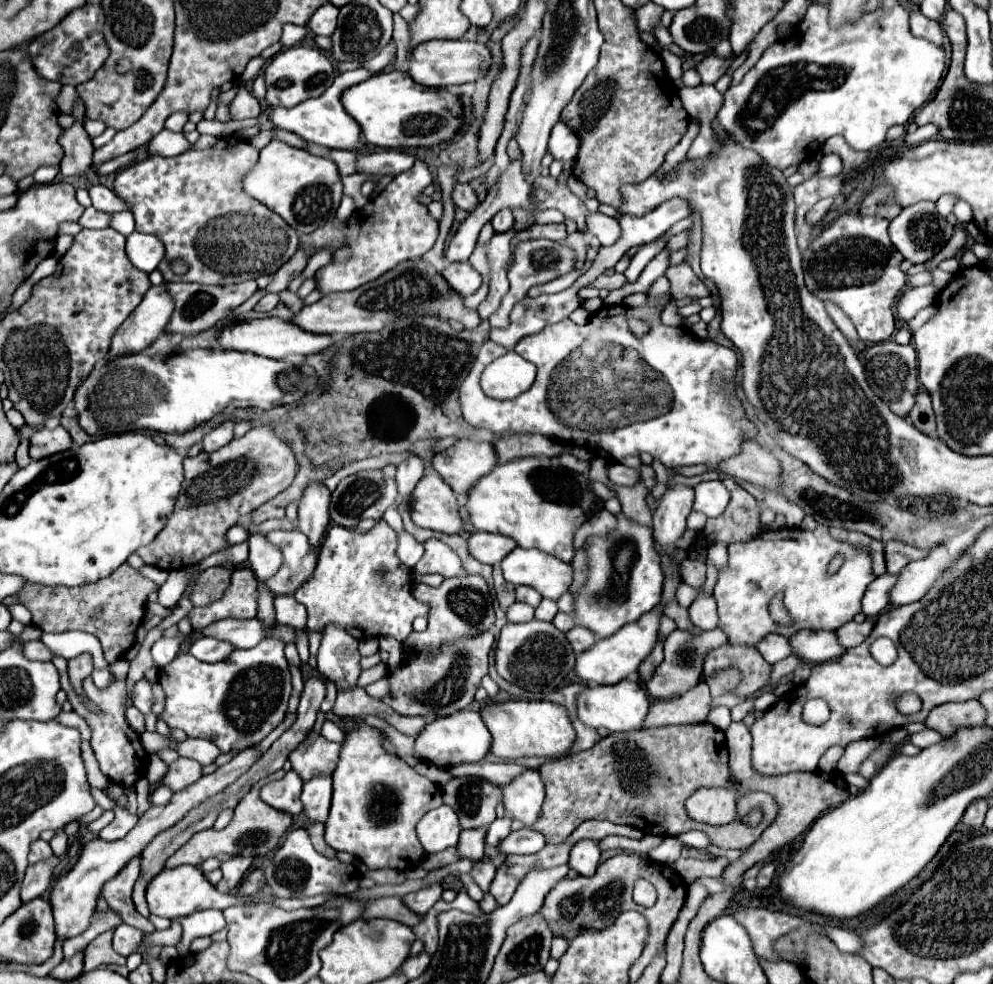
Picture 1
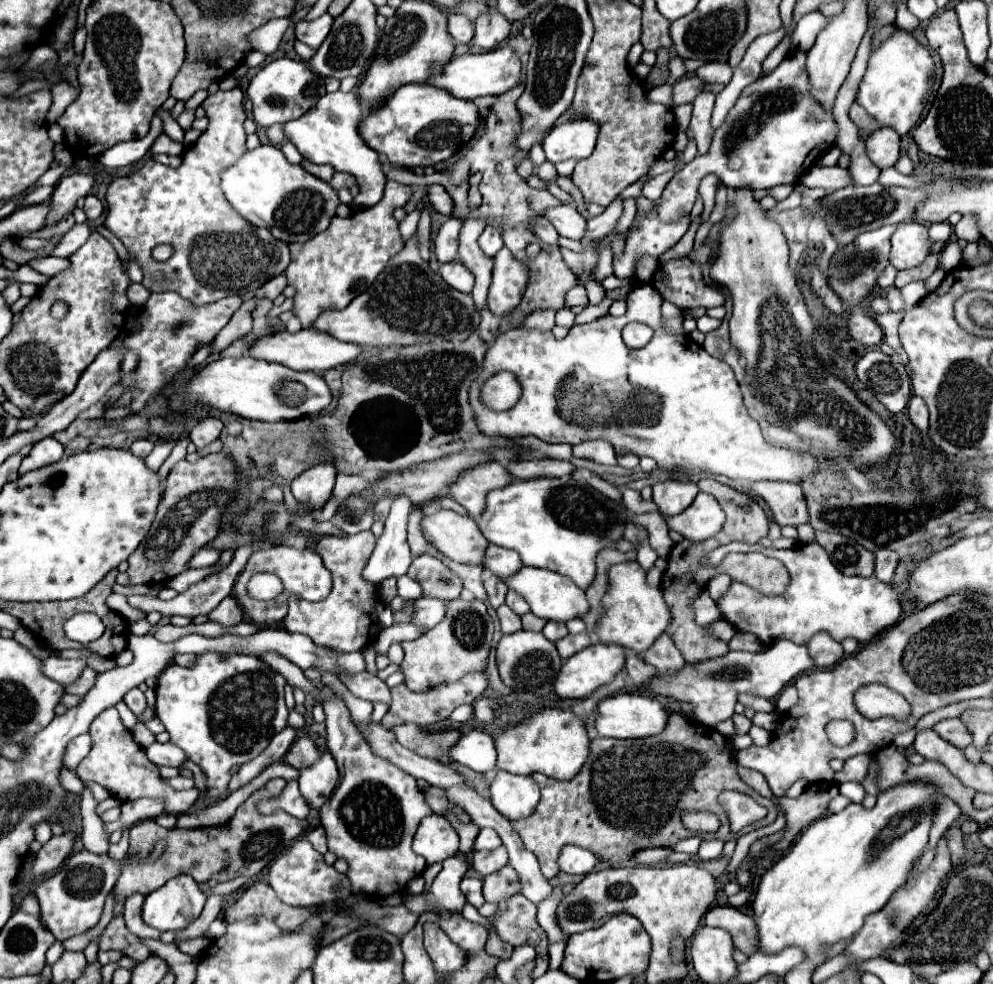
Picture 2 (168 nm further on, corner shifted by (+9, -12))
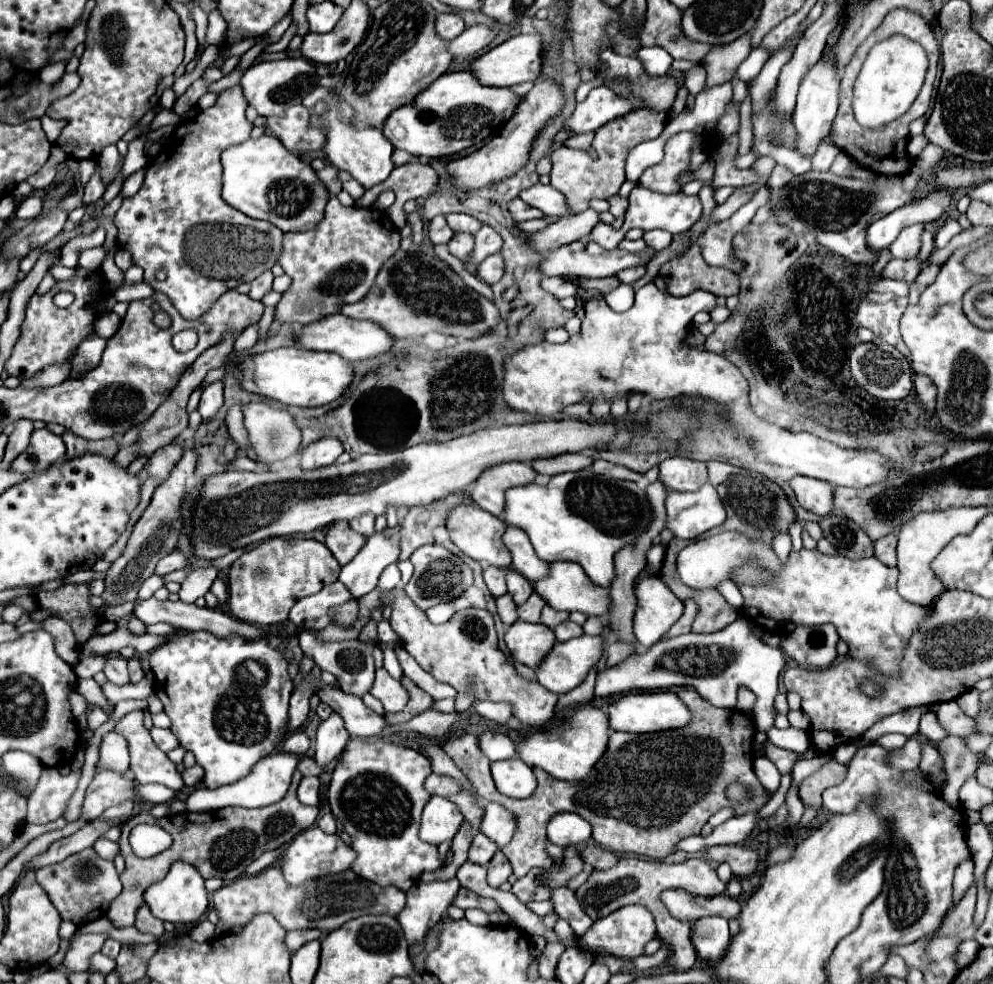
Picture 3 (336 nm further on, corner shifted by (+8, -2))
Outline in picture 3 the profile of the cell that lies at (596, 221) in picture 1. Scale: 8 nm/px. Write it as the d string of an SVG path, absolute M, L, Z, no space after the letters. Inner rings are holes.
M537 183L535 187L529 187L529 189L523 189L519 193L519 197L529 203L531 207L537 207L541 209L545 215L565 215L567 213L567 203L565 203L565 197L553 189L551 185L543 185L543 183Z

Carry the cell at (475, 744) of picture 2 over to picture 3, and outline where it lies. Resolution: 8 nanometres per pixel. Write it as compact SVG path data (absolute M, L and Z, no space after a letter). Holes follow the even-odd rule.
M483 733L479 737L479 747L481 751L485 751L485 755L491 761L499 761L499 759L511 759L517 757L517 749L515 749L515 741L509 735L503 733Z

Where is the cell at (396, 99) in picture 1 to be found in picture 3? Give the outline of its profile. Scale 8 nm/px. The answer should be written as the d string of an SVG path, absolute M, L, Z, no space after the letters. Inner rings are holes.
M471 71L445 73L431 87L417 95L415 103L399 107L385 121L383 135L395 149L403 149L415 157L447 157L483 143L487 137L501 131L503 123L515 113L521 97L511 89L487 87L477 83L479 79Z

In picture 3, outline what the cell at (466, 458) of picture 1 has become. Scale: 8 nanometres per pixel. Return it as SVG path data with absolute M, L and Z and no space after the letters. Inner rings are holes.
M503 463L501 467L491 467L469 487L469 497L485 511L501 517L505 513L505 491L519 485L533 483L537 473L531 463Z

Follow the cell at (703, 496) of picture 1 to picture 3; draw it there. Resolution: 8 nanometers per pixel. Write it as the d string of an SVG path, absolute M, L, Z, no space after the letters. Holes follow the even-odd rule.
M711 483L697 491L669 491L665 509L665 527L679 539L695 539L725 521L725 507Z

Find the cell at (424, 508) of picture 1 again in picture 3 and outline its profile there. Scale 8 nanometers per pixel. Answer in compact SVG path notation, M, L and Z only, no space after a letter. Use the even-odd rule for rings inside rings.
M459 505L449 513L447 529L449 529L451 541L467 557L471 557L471 559L475 559L475 561L479 561L483 565L493 565L493 567L501 567L501 569L507 569L511 565L511 553L503 543L503 533L505 533L507 525L499 517L483 511L477 505Z

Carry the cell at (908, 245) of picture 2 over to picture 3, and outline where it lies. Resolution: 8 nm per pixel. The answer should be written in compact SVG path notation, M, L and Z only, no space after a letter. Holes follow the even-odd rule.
M917 223L917 225L909 225L905 227L897 241L891 243L889 251L895 259L913 259L917 253L919 253L919 247L921 247L921 233L923 233L923 225Z

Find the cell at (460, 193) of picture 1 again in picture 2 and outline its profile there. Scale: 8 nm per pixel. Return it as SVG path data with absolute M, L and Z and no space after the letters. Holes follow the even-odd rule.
M430 185L428 199L430 199L432 207L442 215L450 215L452 209L454 209L454 201L452 201L452 197L446 193L446 189L442 185Z

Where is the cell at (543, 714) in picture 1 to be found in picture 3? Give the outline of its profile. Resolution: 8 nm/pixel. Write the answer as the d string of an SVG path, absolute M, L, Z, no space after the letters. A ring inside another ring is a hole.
M595 707L577 709L573 717L565 719L557 727L549 727L547 731L531 731L525 735L521 743L517 743L517 757L529 767L541 767L555 779L563 781L583 781L591 775L595 763L605 755L609 745L609 717Z

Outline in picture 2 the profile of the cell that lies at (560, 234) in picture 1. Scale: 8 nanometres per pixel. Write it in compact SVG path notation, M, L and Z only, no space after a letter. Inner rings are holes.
M538 217L534 221L534 225L536 225L536 235L540 237L540 241L544 241L548 245L556 245L558 243L560 235L556 233L556 229L554 229L554 225L550 221L546 221L544 217Z

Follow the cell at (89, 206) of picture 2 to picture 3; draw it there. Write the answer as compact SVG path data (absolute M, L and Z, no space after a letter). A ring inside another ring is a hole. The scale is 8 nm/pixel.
M97 167L97 169L95 169L95 173L91 175L91 179L89 179L89 181L87 181L87 185L85 185L83 203L85 203L85 205L97 203L97 201L103 197L105 189L107 189L107 185L103 183L103 177L101 177L101 169Z

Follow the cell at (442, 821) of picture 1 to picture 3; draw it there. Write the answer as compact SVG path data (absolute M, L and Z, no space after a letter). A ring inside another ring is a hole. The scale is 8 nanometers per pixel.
M431 797L423 809L419 837L425 843L439 845L455 837L463 823L463 815L455 803L445 797Z

